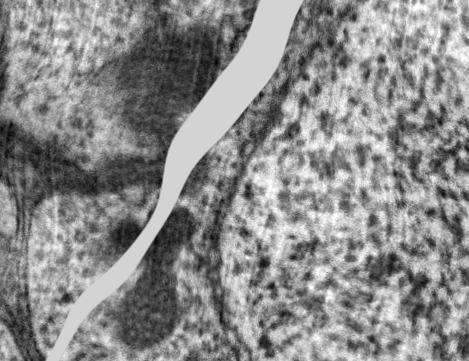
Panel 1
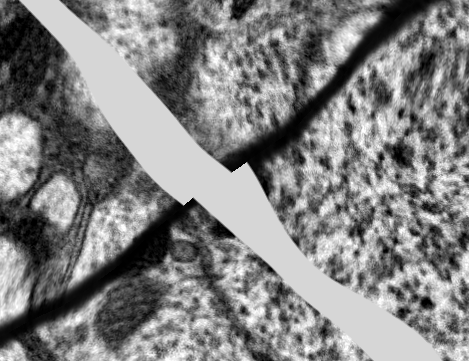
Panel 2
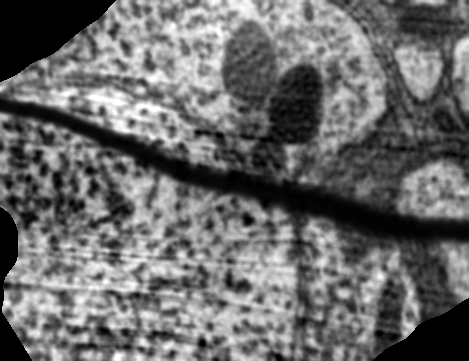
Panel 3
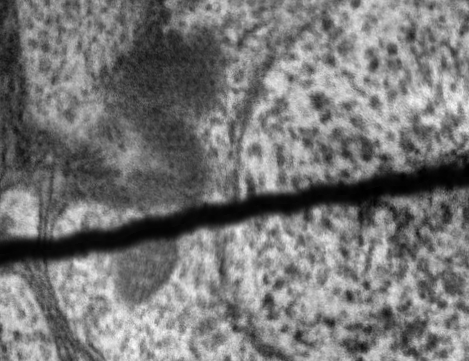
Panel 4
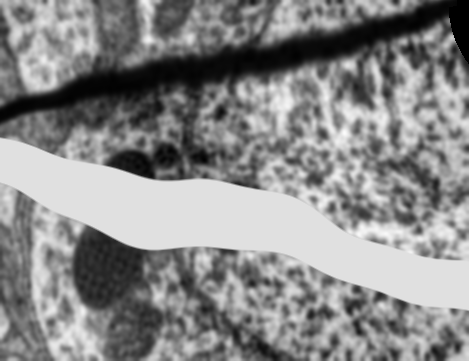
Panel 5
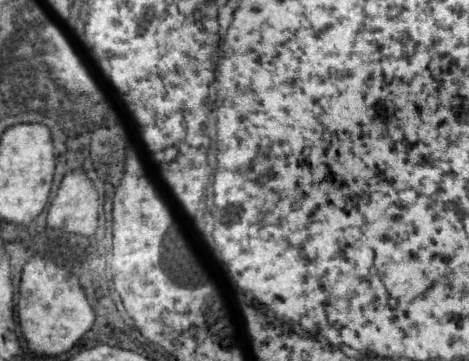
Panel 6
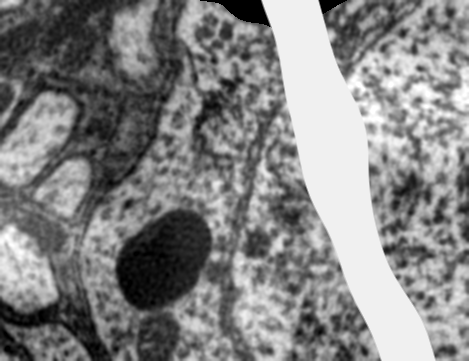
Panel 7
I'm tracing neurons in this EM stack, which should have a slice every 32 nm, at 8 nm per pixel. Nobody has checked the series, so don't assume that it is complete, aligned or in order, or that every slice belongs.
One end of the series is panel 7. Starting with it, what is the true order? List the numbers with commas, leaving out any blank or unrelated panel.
7, 6, 2, 5, 3, 4, 1

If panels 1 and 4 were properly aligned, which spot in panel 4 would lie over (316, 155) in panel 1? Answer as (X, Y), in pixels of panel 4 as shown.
(310, 133)

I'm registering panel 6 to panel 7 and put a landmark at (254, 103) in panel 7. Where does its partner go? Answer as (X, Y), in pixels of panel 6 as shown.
(182, 76)

